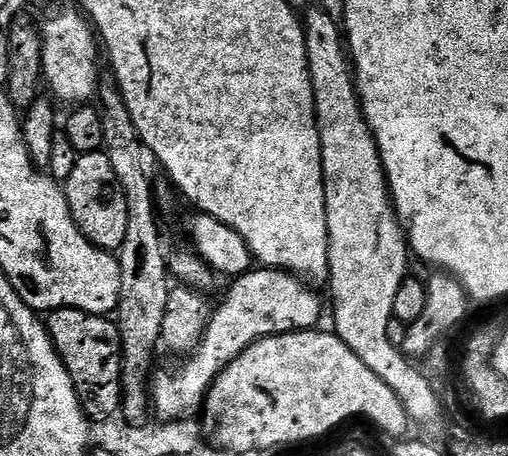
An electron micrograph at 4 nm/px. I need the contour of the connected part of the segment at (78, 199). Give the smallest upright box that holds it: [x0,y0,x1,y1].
[63,150,128,253]

